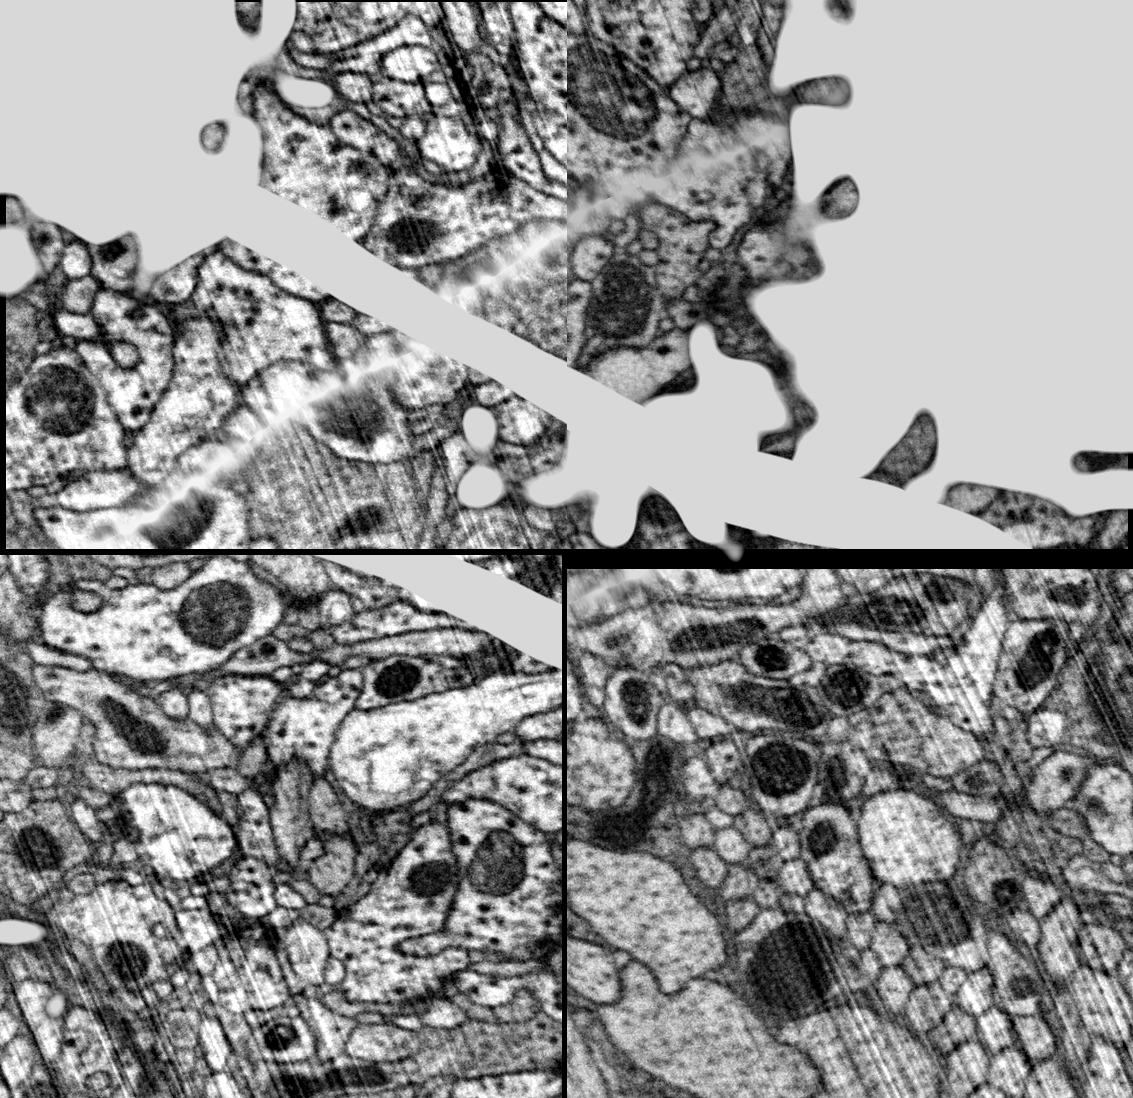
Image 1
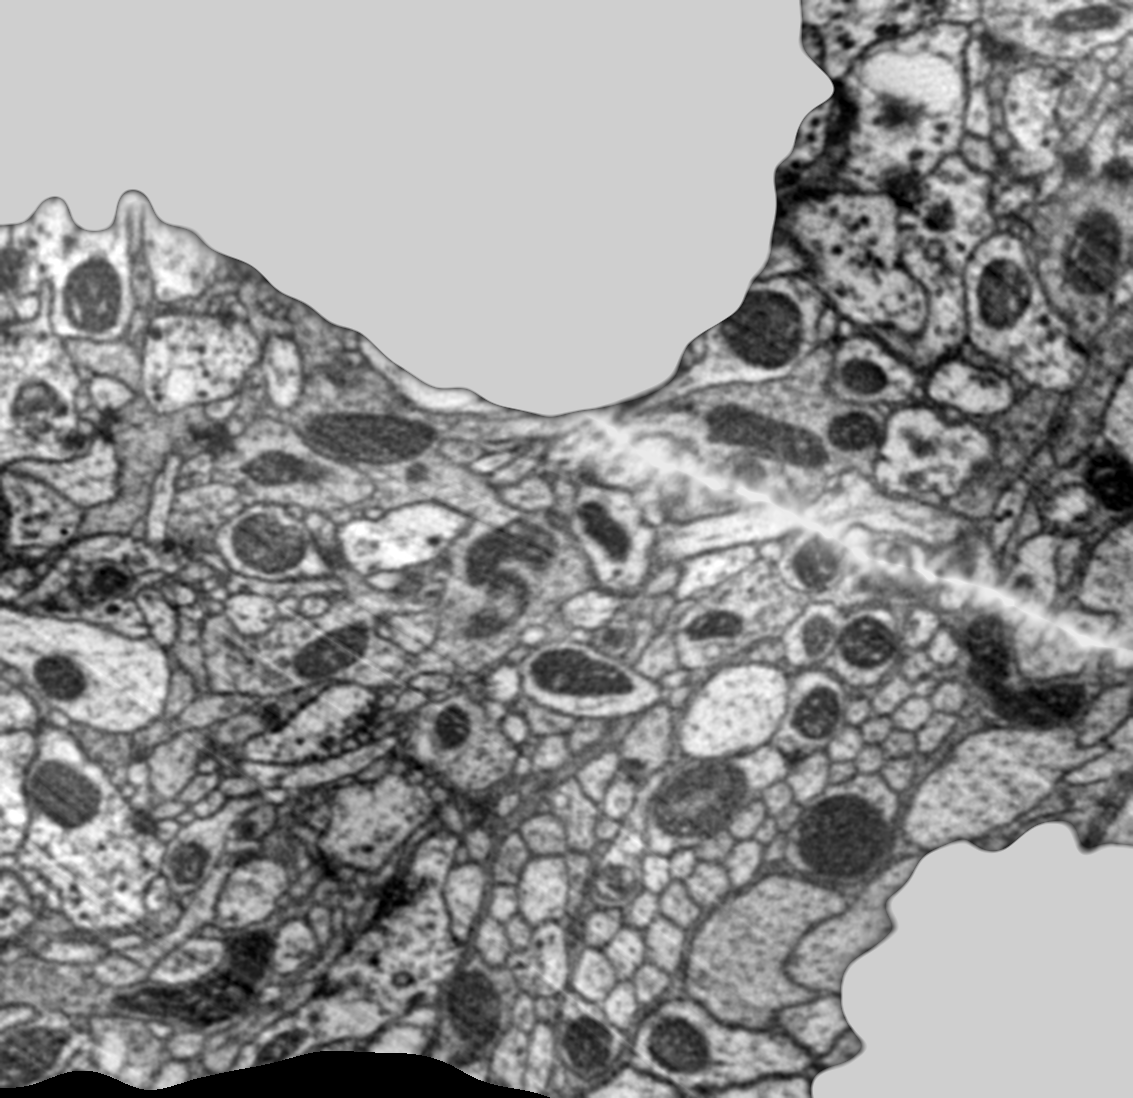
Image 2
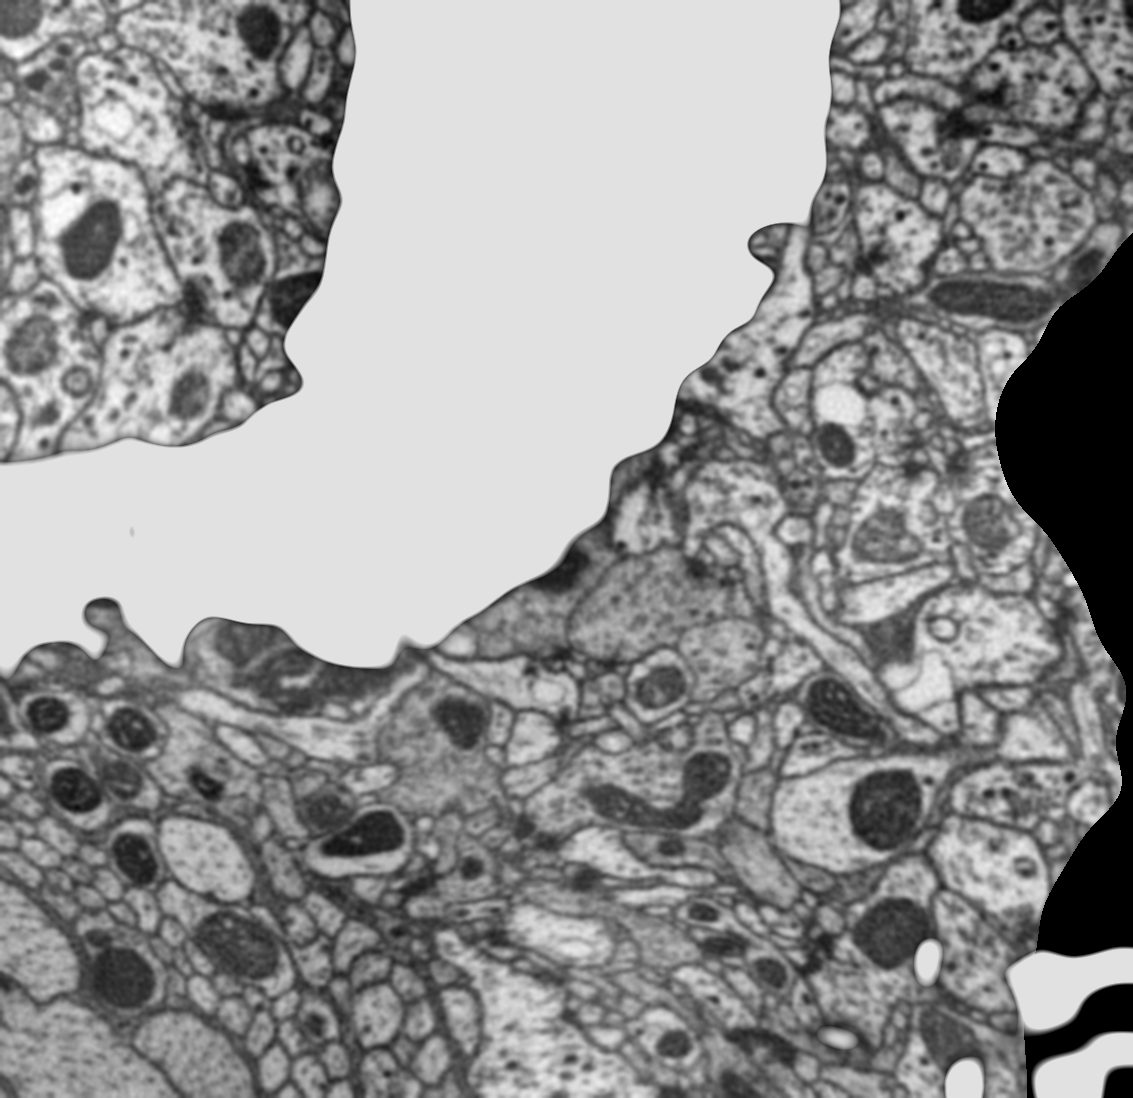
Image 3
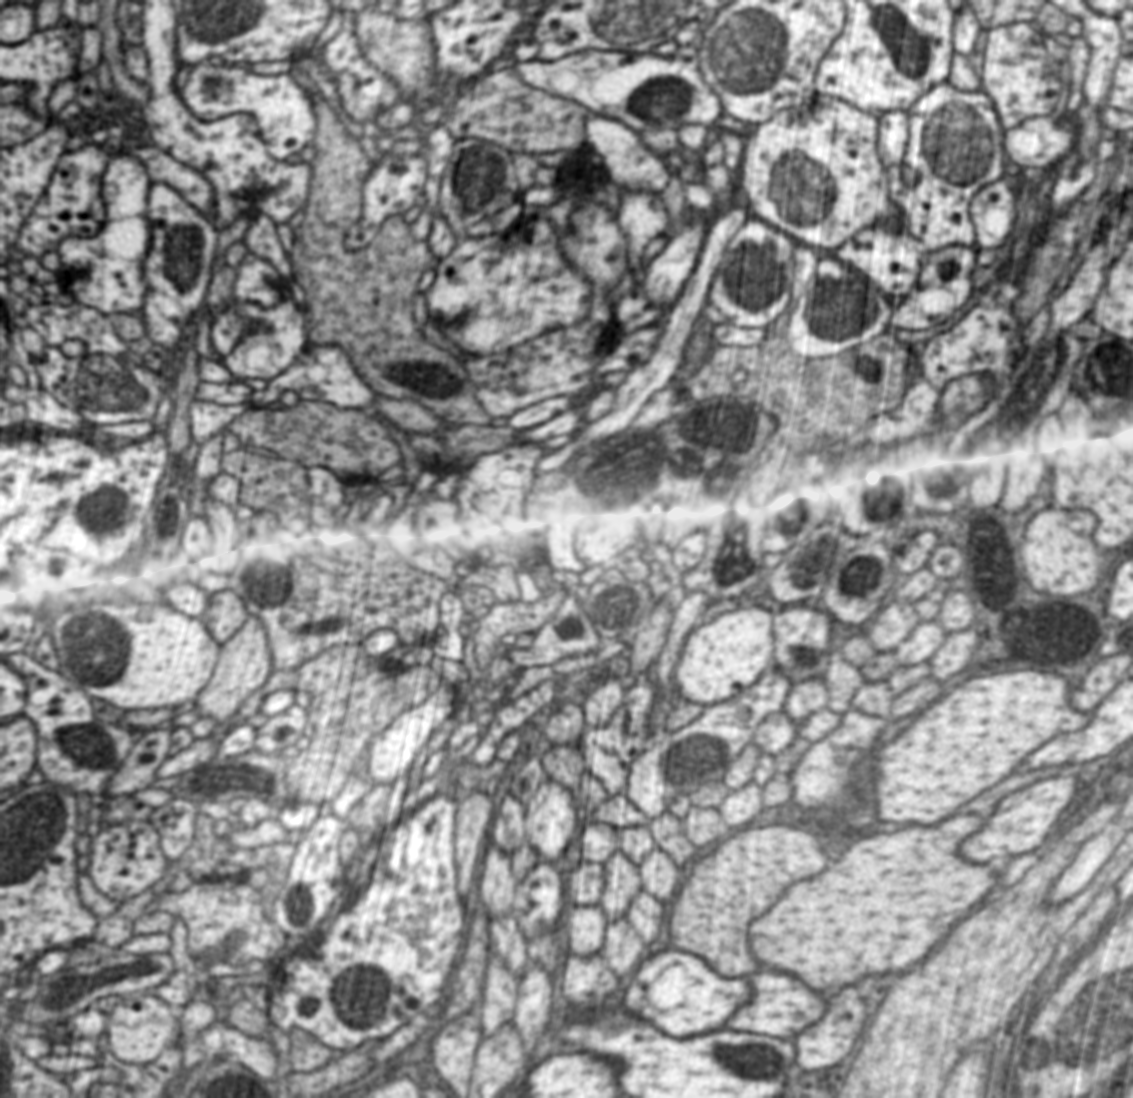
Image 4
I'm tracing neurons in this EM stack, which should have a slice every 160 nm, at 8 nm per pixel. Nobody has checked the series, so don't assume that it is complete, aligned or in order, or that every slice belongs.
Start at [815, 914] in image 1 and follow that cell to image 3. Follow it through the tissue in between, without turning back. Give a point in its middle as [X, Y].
[144, 902]

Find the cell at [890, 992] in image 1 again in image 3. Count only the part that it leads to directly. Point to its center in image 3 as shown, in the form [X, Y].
[200, 990]

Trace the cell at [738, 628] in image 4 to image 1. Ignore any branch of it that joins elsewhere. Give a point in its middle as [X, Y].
[906, 838]

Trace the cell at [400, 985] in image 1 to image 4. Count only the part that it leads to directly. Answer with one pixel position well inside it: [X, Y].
[76, 752]

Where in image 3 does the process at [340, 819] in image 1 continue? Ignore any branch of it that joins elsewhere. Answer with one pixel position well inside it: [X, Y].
[754, 794]

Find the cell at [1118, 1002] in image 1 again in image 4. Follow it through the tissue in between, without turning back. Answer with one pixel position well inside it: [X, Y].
[551, 817]

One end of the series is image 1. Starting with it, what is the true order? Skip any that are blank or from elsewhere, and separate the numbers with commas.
1, 2, 3, 4

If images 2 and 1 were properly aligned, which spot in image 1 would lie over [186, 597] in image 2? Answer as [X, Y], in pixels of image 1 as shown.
[309, 675]

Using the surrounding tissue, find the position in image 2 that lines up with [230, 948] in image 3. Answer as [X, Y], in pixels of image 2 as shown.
[708, 802]

